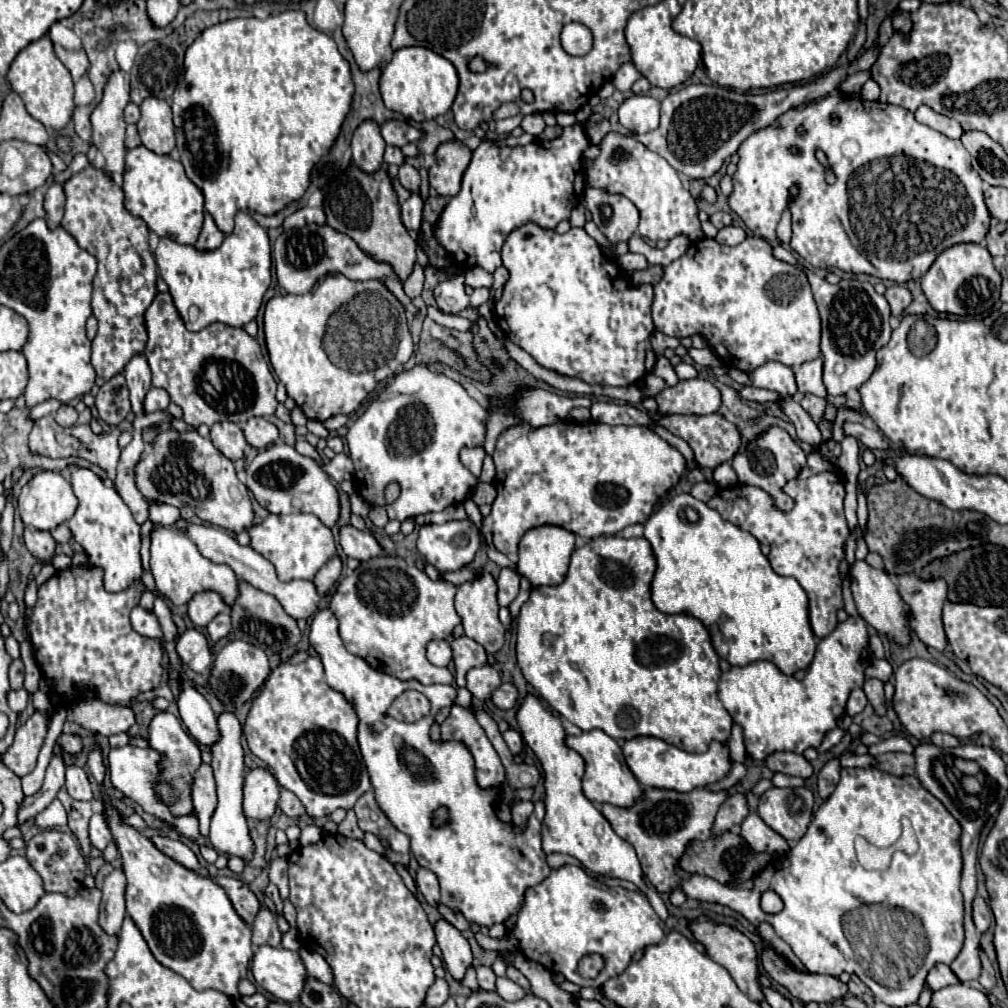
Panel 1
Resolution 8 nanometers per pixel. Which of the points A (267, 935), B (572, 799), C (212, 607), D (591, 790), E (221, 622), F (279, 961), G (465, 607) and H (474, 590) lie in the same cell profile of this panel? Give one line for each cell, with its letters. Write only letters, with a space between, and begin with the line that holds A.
A
B
C
D
E
F
G H

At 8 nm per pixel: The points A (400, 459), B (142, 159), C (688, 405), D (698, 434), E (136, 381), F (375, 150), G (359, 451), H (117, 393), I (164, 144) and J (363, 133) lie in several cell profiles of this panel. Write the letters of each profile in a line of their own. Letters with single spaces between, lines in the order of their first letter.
A G
B
C
D
E
F J
H
I

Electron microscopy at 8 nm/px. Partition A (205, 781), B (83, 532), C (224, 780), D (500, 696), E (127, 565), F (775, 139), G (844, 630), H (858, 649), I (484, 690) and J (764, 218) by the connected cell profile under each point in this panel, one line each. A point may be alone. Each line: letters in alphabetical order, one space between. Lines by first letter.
A
B E
C
D
F J
G H
I

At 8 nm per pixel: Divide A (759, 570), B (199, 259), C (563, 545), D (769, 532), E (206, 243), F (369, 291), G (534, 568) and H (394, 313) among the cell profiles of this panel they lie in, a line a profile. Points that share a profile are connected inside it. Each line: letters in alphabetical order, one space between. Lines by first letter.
A
B
C G
D
E
F H

